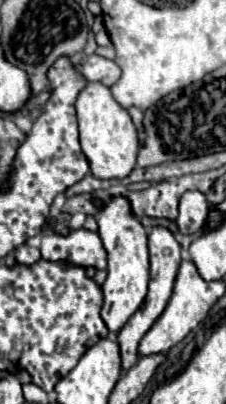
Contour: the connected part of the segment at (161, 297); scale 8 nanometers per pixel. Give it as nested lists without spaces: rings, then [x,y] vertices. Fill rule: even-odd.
[[[154,227],[148,235],[148,247],[150,247],[150,285],[148,285],[148,295],[142,303],[142,307],[128,319],[128,323],[120,329],[118,333],[118,345],[122,353],[122,367],[128,371],[132,365],[138,361],[138,341],[146,335],[146,329],[158,321],[162,315],[162,309],[166,309],[166,301],[170,301],[170,293],[174,289],[174,277],[178,273],[180,265],[180,243],[174,239],[174,235],[166,227]]]

